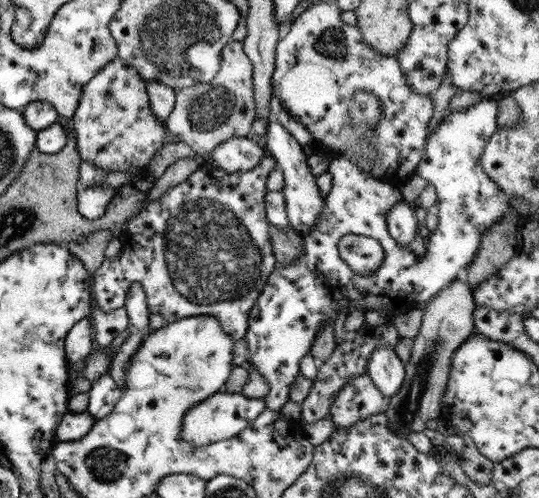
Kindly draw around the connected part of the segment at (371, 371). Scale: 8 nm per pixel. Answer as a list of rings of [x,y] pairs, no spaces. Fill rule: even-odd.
[[[380,347],[371,353],[367,373],[387,400],[400,391],[406,379],[405,364],[390,347]]]

